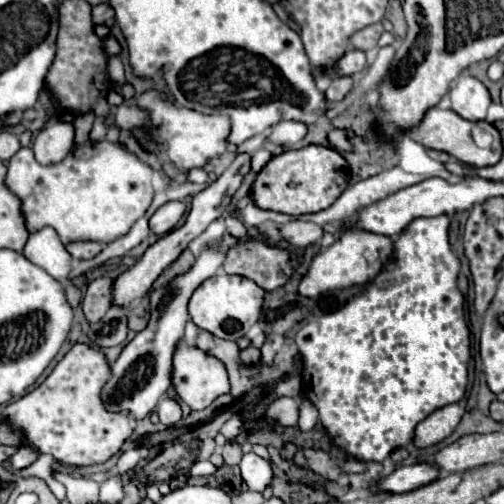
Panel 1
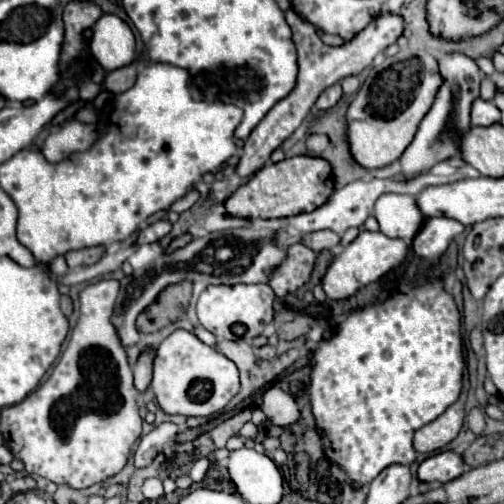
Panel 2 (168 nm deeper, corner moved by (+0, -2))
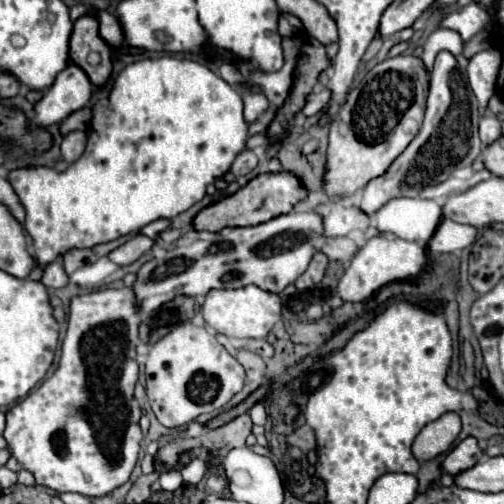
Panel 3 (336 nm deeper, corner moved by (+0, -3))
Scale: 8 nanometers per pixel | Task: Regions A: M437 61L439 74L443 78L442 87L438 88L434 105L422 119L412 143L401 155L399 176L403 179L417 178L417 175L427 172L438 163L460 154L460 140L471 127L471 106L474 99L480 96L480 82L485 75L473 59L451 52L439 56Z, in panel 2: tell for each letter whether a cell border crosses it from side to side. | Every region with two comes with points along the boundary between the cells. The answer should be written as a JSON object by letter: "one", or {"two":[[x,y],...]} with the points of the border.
{"A":"one"}

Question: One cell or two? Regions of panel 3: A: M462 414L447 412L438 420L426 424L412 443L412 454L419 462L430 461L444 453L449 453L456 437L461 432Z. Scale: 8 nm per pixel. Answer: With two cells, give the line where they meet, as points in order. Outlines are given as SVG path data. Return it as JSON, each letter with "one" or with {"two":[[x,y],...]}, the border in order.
{"A":"one"}

